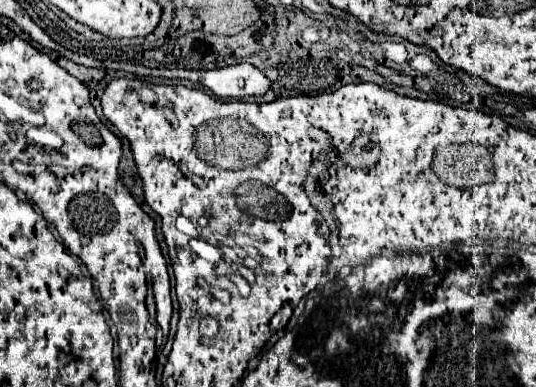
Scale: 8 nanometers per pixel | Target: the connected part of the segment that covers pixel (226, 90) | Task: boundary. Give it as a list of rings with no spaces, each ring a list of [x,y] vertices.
[[[239,63],[231,67],[219,67],[211,71],[192,69],[152,69],[152,73],[159,73],[159,77],[168,79],[188,79],[193,83],[201,83],[209,89],[215,97],[227,99],[243,99],[251,95],[261,95],[269,89],[269,79],[253,65]]]

